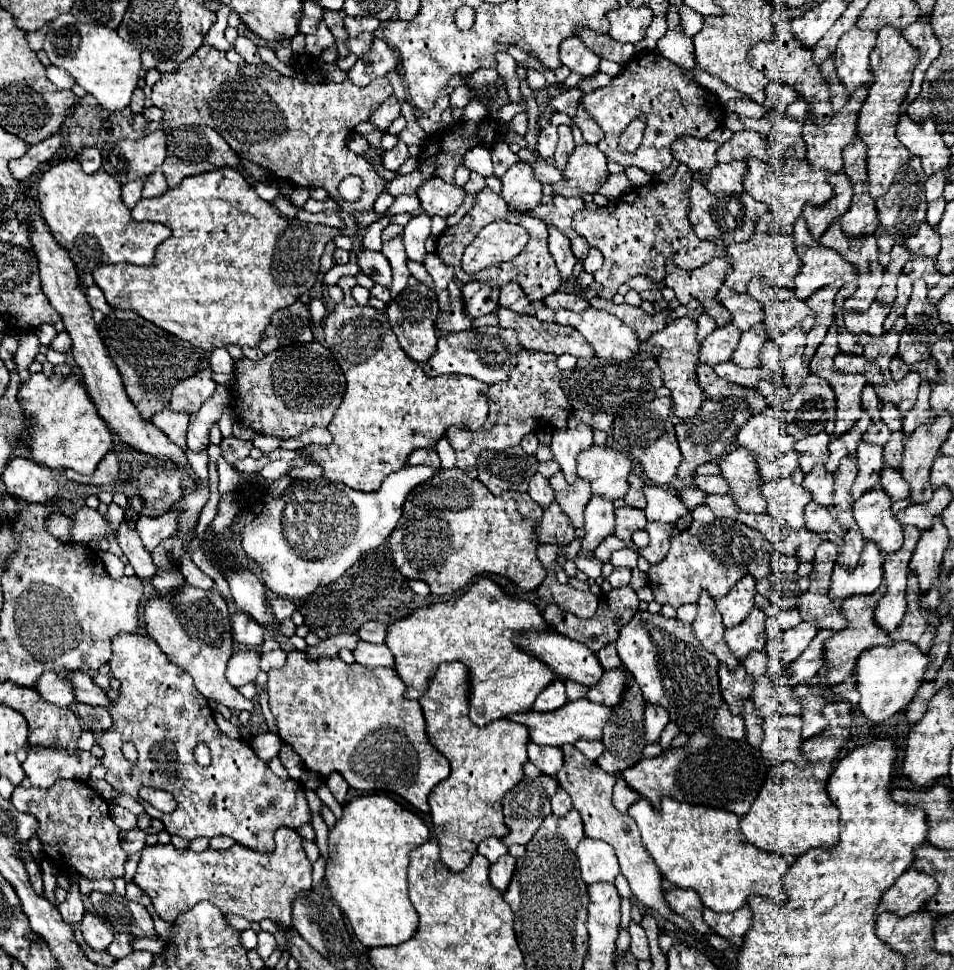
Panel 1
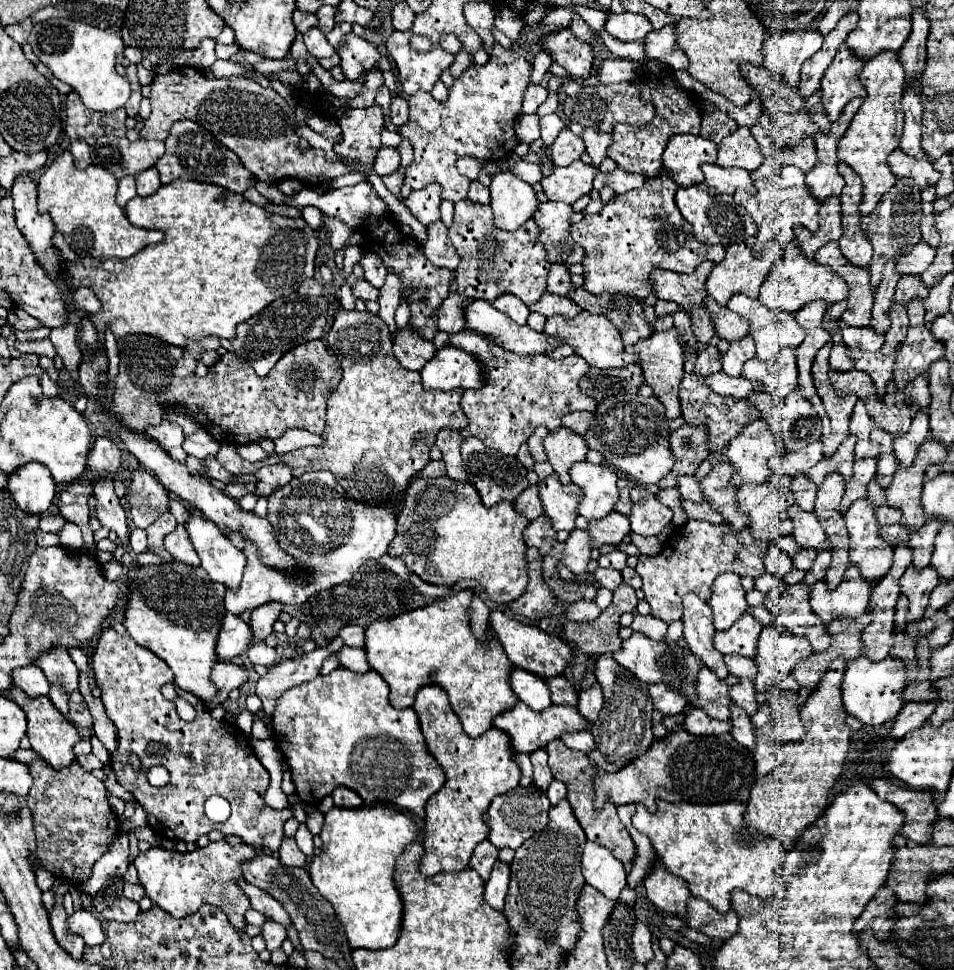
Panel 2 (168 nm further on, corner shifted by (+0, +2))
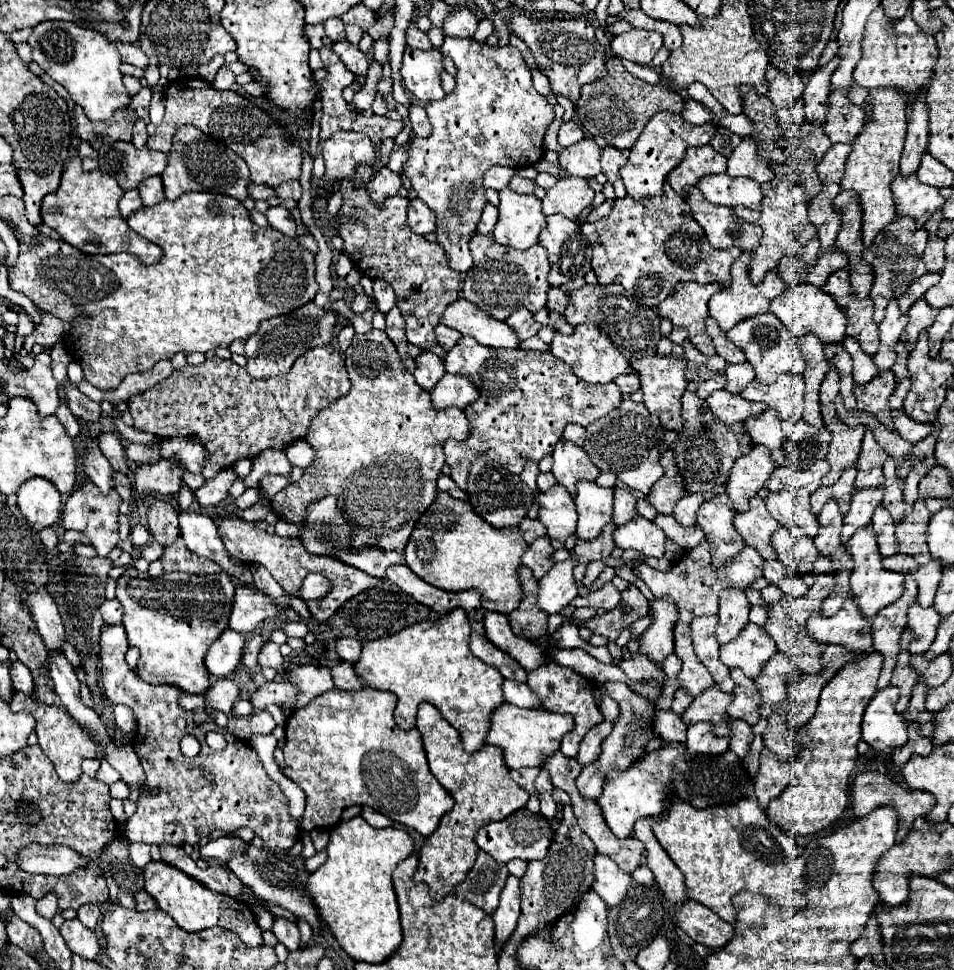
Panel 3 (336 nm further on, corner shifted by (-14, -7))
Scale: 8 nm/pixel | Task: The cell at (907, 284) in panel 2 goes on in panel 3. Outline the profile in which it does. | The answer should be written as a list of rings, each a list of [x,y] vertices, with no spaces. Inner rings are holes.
[[[923,298],[917,300],[911,306],[911,310],[909,310],[909,324],[907,324],[907,328],[905,328],[903,336],[901,336],[901,340],[907,344],[907,352],[913,350],[915,342],[919,340],[919,334],[925,332],[933,324],[935,314],[937,314],[937,310],[931,308],[927,302],[923,302]]]

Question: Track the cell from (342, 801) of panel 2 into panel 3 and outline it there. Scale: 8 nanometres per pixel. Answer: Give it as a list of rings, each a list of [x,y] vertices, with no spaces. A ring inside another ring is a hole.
[[[369,806],[363,808],[363,814],[361,814],[361,816],[363,816],[371,826],[375,826],[375,828],[389,828],[389,826],[393,826],[393,820],[385,818],[383,814],[375,812],[375,810],[369,808]]]

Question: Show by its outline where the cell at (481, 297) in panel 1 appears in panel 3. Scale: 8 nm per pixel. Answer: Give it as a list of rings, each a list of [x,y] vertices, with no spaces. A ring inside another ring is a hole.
[[[439,324],[435,328],[435,334],[437,334],[437,342],[445,348],[445,352],[449,352],[455,346],[455,342],[461,338],[459,332],[455,332],[455,330],[451,330],[451,328],[443,326],[443,324]]]

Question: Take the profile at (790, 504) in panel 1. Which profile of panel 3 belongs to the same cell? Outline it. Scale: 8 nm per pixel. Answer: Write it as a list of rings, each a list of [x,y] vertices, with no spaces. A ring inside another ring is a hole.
[[[753,498],[749,502],[749,512],[743,514],[735,514],[733,518],[733,526],[735,530],[741,534],[745,546],[755,548],[763,560],[775,560],[775,550],[769,544],[771,534],[779,528],[777,520],[767,512],[765,502],[761,498]]]

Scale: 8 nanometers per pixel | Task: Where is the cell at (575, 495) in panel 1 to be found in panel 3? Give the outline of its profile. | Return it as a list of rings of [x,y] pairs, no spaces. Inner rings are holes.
[[[555,484],[551,490],[539,492],[537,504],[539,504],[539,520],[547,528],[549,538],[565,542],[571,534],[575,534],[577,524],[575,502],[565,488]]]

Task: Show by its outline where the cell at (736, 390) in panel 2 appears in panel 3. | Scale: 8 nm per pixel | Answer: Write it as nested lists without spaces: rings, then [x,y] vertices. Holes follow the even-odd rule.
[[[717,390],[713,392],[705,404],[711,408],[711,412],[727,426],[735,424],[735,422],[743,422],[749,416],[761,414],[767,406],[763,406],[761,402],[747,402],[743,400],[739,394],[729,394],[727,390]]]

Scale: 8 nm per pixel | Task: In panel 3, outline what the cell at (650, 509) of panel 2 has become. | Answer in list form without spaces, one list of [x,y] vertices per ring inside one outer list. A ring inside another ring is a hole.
[[[635,516],[631,522],[617,526],[615,534],[613,534],[613,542],[617,548],[621,550],[637,550],[643,556],[655,556],[655,558],[663,558],[665,552],[665,534],[649,520]]]

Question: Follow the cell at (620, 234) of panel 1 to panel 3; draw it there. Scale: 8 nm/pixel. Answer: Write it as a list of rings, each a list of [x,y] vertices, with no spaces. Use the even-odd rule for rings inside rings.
[[[667,182],[659,196],[643,198],[639,202],[617,198],[605,218],[593,224],[585,222],[581,232],[591,242],[591,268],[597,274],[599,284],[621,284],[649,308],[657,308],[677,282],[719,282],[721,288],[727,288],[731,282],[729,270],[741,254],[737,248],[713,248],[703,228],[693,220],[685,200]]]

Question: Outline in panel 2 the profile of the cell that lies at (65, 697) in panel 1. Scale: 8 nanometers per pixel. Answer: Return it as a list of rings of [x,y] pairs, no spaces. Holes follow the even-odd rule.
[[[37,665],[15,669],[13,671],[13,683],[17,687],[21,687],[29,697],[49,695],[49,687],[51,687],[49,679],[45,677],[45,673]]]

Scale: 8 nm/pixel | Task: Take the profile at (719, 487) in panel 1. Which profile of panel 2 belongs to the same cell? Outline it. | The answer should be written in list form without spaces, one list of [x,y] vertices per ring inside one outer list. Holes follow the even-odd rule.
[[[681,477],[679,491],[681,491],[683,499],[689,499],[689,501],[701,501],[703,499],[701,481],[697,477]]]

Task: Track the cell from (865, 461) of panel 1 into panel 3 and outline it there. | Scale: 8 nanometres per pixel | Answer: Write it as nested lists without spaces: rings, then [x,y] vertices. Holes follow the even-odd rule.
[[[883,488],[855,490],[855,494],[851,498],[849,514],[843,518],[841,544],[845,544],[855,534],[857,528],[863,528],[863,526],[871,524],[871,516],[873,516],[875,508],[881,504],[881,500],[883,500]]]

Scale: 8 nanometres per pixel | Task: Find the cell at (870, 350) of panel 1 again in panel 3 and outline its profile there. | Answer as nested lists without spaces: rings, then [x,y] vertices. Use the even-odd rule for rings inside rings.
[[[885,370],[883,374],[875,376],[875,380],[867,382],[865,386],[855,386],[855,400],[857,410],[873,414],[877,420],[883,420],[883,426],[893,430],[893,418],[889,412],[889,396],[895,390],[895,374]]]

